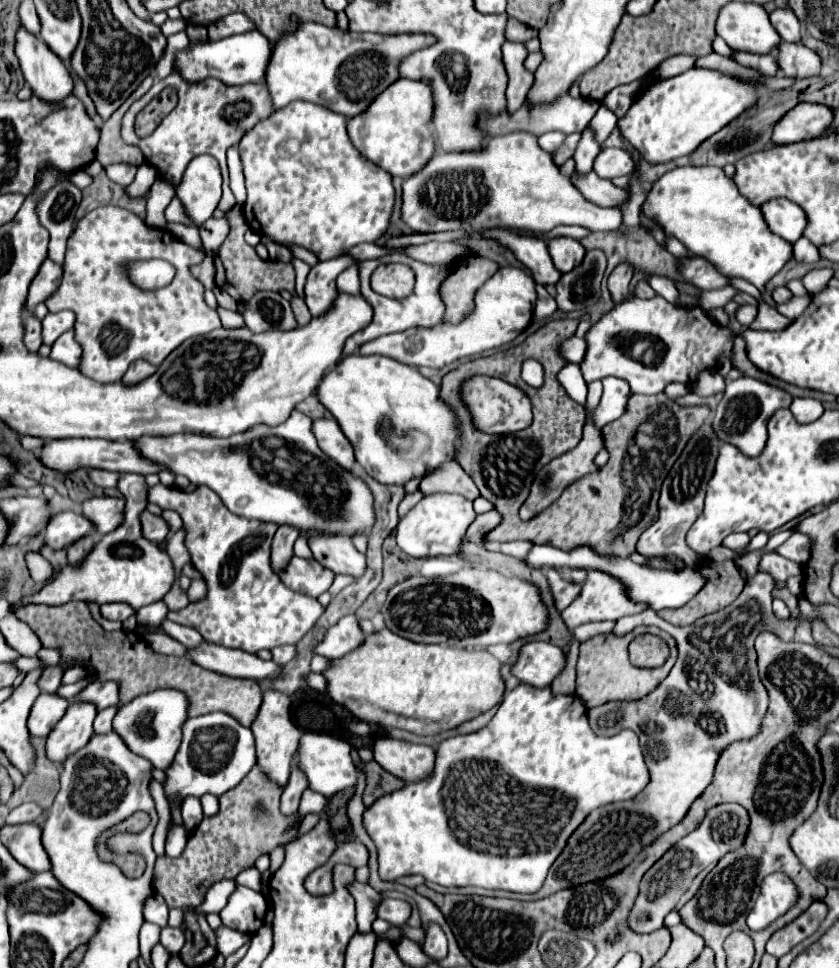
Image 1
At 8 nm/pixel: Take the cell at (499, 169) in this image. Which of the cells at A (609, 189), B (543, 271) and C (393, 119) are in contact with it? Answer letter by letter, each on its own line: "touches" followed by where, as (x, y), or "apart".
A: touches (588, 199)
B: touches (497, 228)
C: touches (422, 167)

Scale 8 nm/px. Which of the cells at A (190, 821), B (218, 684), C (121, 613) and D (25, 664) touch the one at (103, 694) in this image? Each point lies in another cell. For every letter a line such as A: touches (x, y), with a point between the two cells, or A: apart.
A: apart
B: touches (116, 682)
C: apart
D: apart

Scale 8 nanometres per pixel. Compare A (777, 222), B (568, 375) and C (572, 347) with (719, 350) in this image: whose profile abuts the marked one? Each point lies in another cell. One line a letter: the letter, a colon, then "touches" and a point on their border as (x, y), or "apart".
A: apart
B: touches (581, 373)
C: touches (585, 350)

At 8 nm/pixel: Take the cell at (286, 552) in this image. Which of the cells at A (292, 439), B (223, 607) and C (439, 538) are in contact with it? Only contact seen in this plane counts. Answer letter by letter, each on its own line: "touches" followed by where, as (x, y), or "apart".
A: touches (290, 527)
B: touches (270, 554)
C: apart

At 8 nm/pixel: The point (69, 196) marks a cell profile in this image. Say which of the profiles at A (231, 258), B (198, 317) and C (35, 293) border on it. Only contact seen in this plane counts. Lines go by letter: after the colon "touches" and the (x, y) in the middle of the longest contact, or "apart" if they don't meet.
A: apart
B: touches (68, 239)
C: touches (54, 262)

